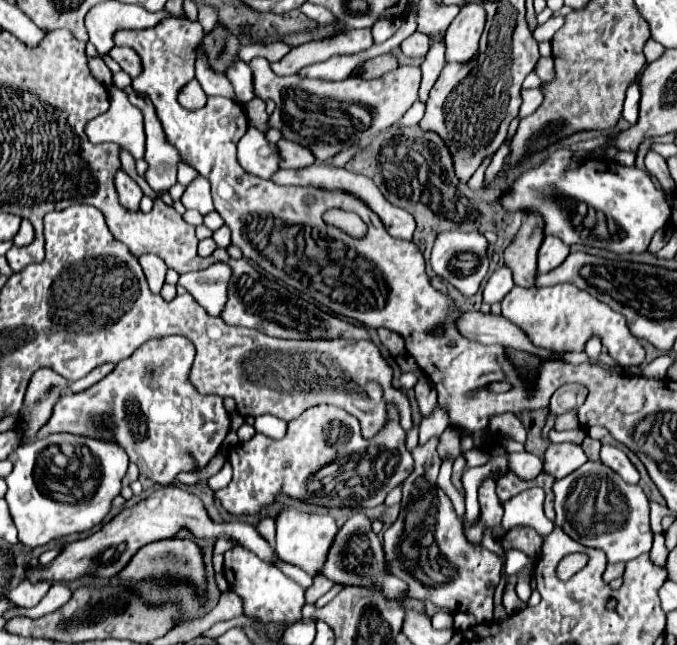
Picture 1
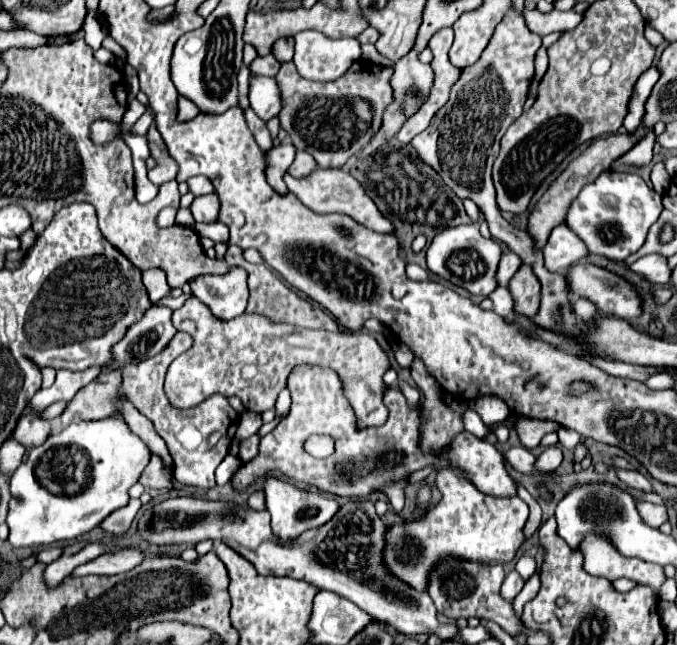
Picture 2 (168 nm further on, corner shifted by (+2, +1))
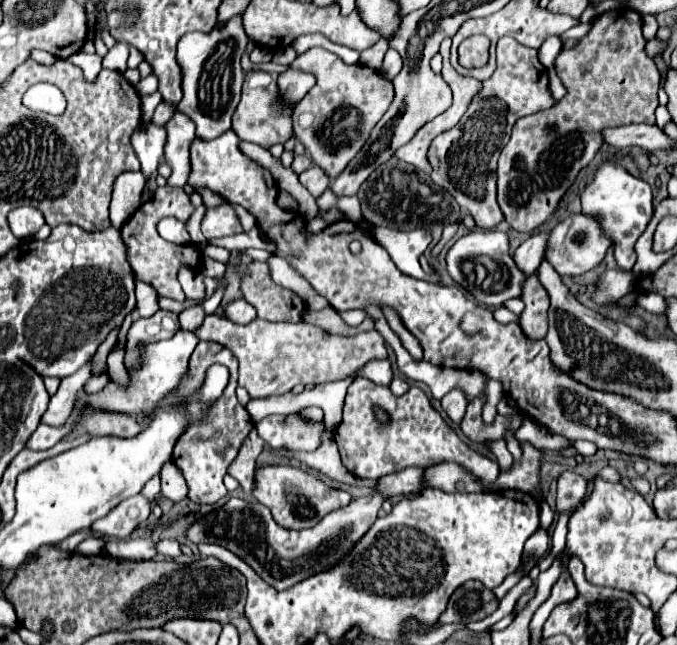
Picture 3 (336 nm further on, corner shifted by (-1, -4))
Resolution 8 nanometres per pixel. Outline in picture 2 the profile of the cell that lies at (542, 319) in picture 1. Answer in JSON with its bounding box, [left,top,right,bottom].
[488,286,514,318]

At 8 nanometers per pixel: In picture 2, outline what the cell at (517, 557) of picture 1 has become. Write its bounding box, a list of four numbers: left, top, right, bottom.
[516,556,536,580]

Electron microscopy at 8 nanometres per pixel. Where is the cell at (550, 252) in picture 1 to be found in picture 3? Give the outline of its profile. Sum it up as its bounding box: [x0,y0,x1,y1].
[545,213,609,277]

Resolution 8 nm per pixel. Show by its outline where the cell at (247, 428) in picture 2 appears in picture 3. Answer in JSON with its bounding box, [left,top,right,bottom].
[255,415,323,451]

